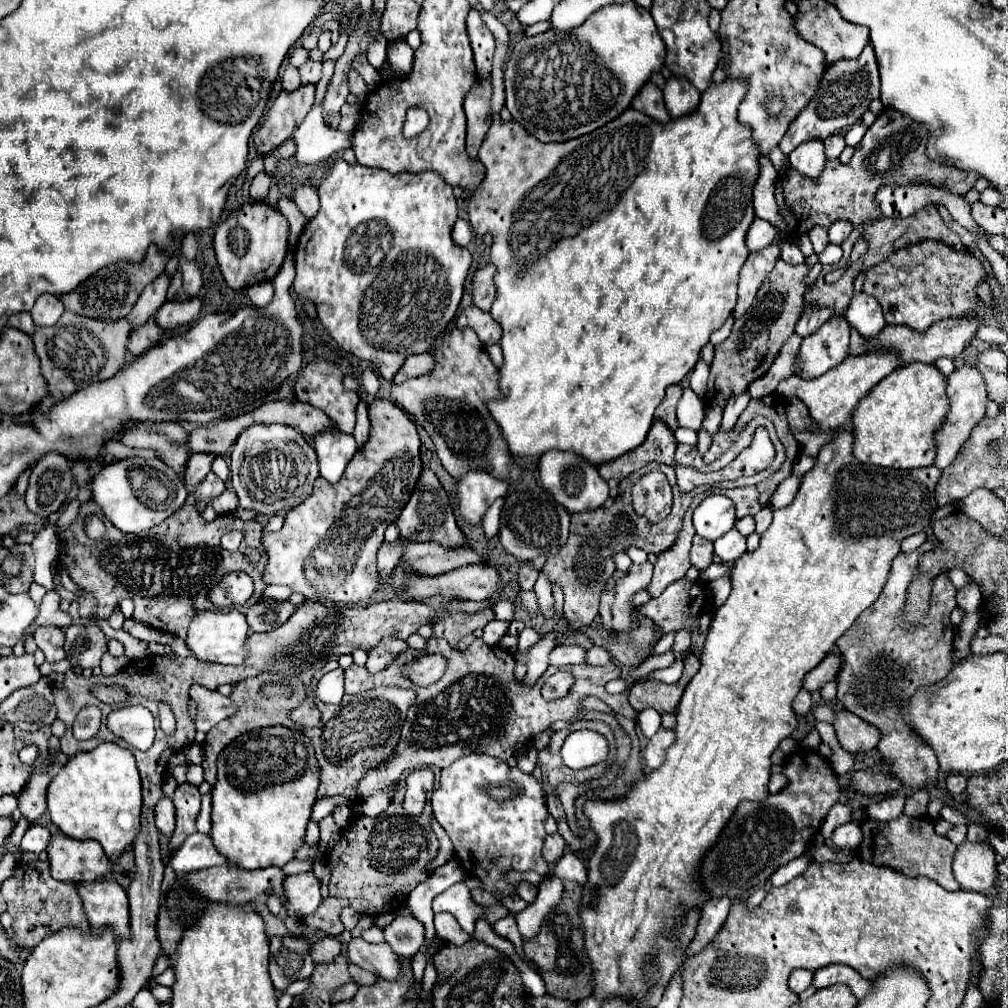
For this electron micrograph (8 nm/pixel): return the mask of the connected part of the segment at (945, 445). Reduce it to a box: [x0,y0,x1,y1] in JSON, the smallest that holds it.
[935,366,987,470]

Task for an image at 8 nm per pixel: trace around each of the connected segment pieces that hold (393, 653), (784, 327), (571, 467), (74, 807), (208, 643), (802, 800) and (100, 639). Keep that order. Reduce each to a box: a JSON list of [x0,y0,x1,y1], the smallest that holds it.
[[365,638,407,672],[709,258,807,402],[539,450,609,514],[47,742,141,858],[185,610,249,664],[701,748,839,896],[65,624,107,670]]

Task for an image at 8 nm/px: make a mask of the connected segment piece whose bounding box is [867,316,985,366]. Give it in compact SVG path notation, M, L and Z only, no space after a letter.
M973 316L973 318L951 318L951 320L945 320L945 322L937 322L937 326L931 326L929 330L925 332L917 332L909 326L887 326L877 338L869 340L867 344L867 350L873 350L877 346L881 348L893 348L901 354L901 366L903 364L909 364L909 362L925 362L925 364L933 364L937 358L941 356L947 356L947 358L957 358L965 346L975 338L979 326L983 324L985 320L979 318L979 316Z

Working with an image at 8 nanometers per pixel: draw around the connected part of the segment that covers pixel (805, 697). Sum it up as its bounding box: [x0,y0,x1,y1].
[793,690,811,714]

